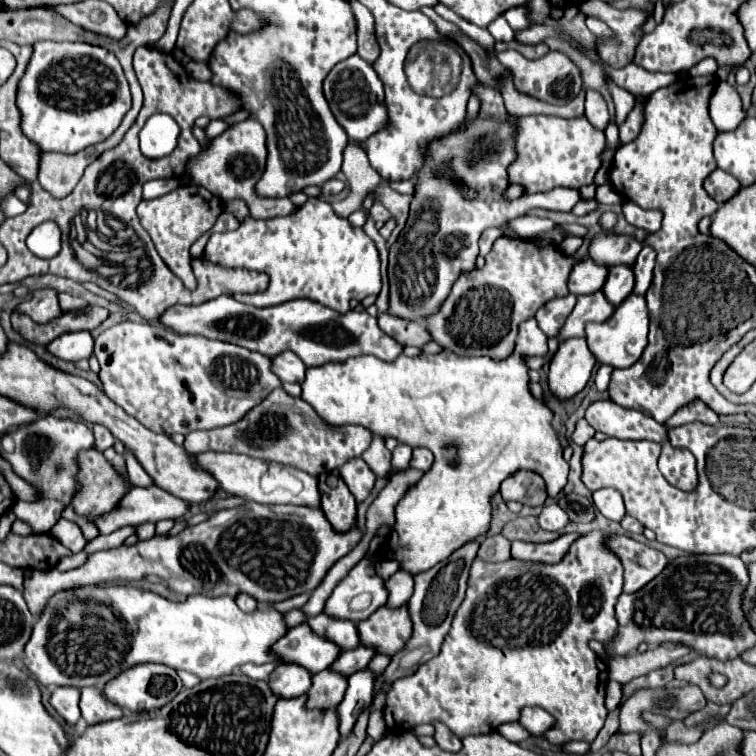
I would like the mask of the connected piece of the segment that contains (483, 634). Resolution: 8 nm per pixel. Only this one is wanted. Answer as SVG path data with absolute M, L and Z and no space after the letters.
M594 530L588 534L582 534L572 548L564 554L564 560L556 562L556 564L540 564L540 562L520 562L520 560L506 560L506 562L484 562L476 556L476 560L472 562L470 568L470 580L468 580L468 590L466 590L466 598L460 604L460 608L456 610L456 616L452 620L452 628L448 632L448 636L444 638L442 650L438 656L434 656L432 660L428 660L426 664L422 664L416 674L400 678L392 684L390 692L386 694L386 706L384 706L384 720L386 726L390 730L402 730L408 732L414 726L420 724L432 724L436 720L442 720L456 736L464 738L470 734L488 734L492 732L492 722L494 722L494 730L496 726L504 724L504 722L512 722L516 720L520 708L524 706L540 706L546 712L550 712L554 716L554 726L548 730L543 737L550 744L566 744L570 740L582 740L582 742L594 742L594 738L598 736L598 732L604 726L606 720L606 706L604 706L604 692L606 692L606 682L608 682L608 668L606 664L602 664L602 660L588 648L588 640L600 640L603 644L608 644L610 638L616 632L616 618L614 618L614 604L618 600L618 596L622 594L622 564L620 560L604 546L604 538L606 532Z

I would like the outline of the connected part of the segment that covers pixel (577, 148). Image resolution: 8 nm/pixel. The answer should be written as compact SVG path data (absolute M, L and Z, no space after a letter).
M512 116L512 124L516 160L508 166L508 182L522 184L524 194L548 192L558 186L580 188L594 182L606 140L604 132L596 130L586 116L572 120L558 116Z

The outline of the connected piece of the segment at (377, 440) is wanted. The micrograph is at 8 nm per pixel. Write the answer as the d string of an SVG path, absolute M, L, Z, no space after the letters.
M374 436L370 448L362 454L362 460L370 466L370 470L380 476L380 478L392 478L394 474L398 474L396 470L392 470L392 460L390 460L390 452L386 450L382 436Z

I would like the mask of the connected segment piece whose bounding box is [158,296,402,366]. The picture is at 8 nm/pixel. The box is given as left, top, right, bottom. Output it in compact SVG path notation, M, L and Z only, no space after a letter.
M220 296L200 306L172 306L158 318L158 322L178 334L200 334L210 340L224 340L258 350L270 358L284 350L292 350L306 366L344 362L348 358L366 354L372 354L384 362L392 362L402 354L402 346L392 340L378 326L378 320L368 312L350 310L346 314L338 314L312 300L290 300L270 308L256 308L230 296Z

